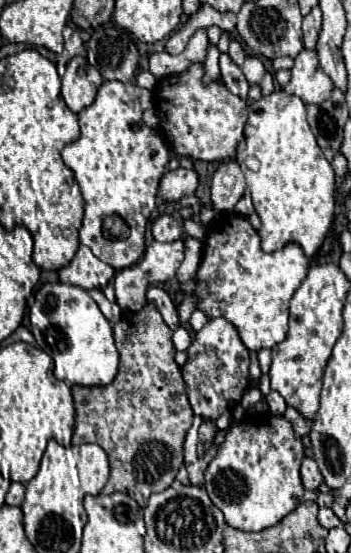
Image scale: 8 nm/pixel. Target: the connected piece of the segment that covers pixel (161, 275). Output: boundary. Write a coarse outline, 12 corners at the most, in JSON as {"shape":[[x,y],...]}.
{"shape":[[184,240],[148,244],[136,266],[116,274],[124,312],[146,304],[148,284],[172,280]]}

